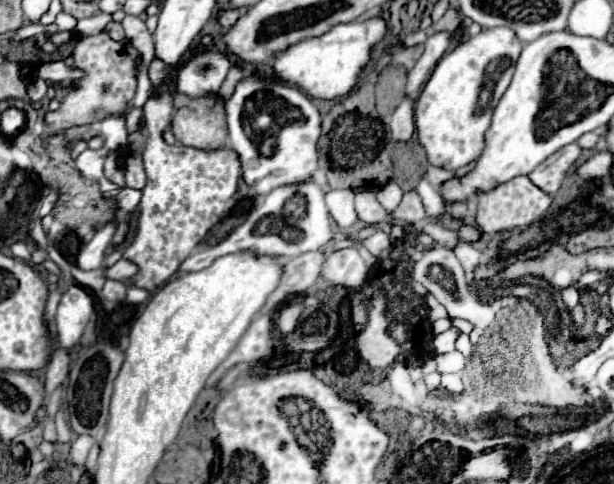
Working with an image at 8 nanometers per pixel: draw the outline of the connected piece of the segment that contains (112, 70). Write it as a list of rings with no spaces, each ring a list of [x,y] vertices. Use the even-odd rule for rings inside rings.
[[[100,32],[88,38],[76,38],[72,52],[74,68],[82,70],[84,76],[76,80],[76,86],[66,88],[64,100],[58,110],[50,110],[44,116],[48,134],[66,130],[70,126],[86,126],[110,116],[124,116],[128,104],[136,94],[136,74],[140,66],[140,52],[128,40],[112,40],[108,32]]]

